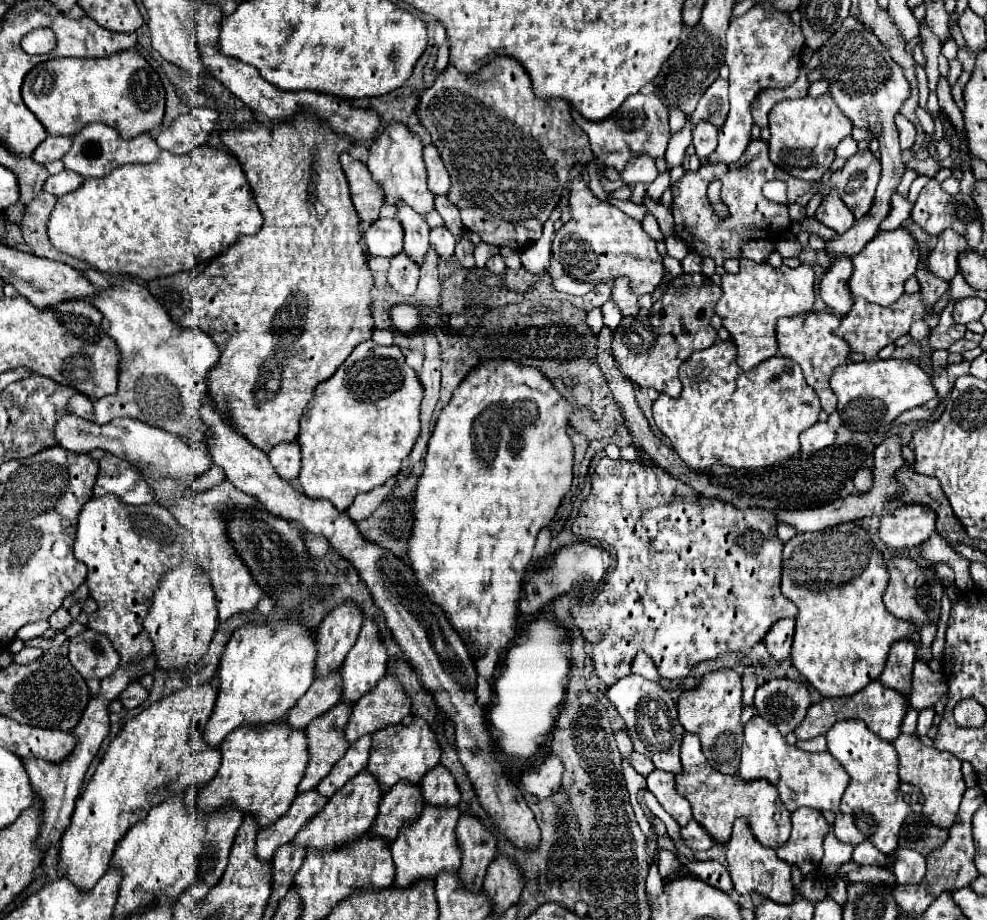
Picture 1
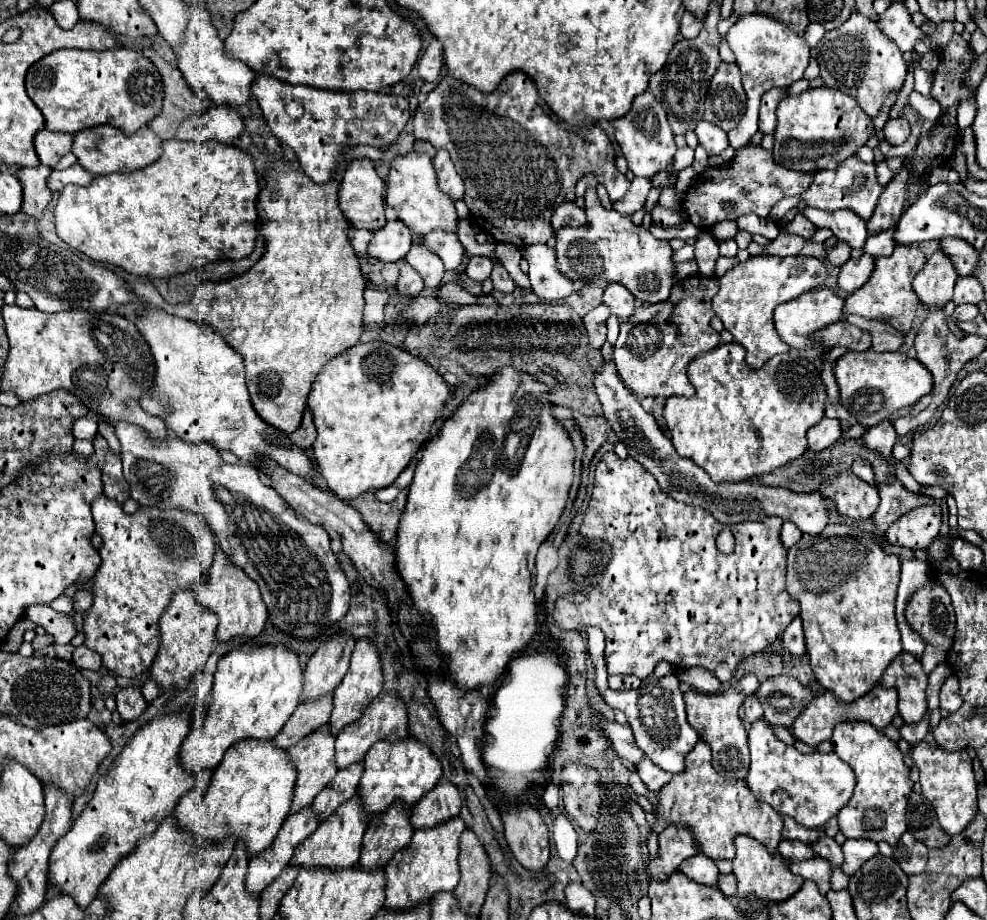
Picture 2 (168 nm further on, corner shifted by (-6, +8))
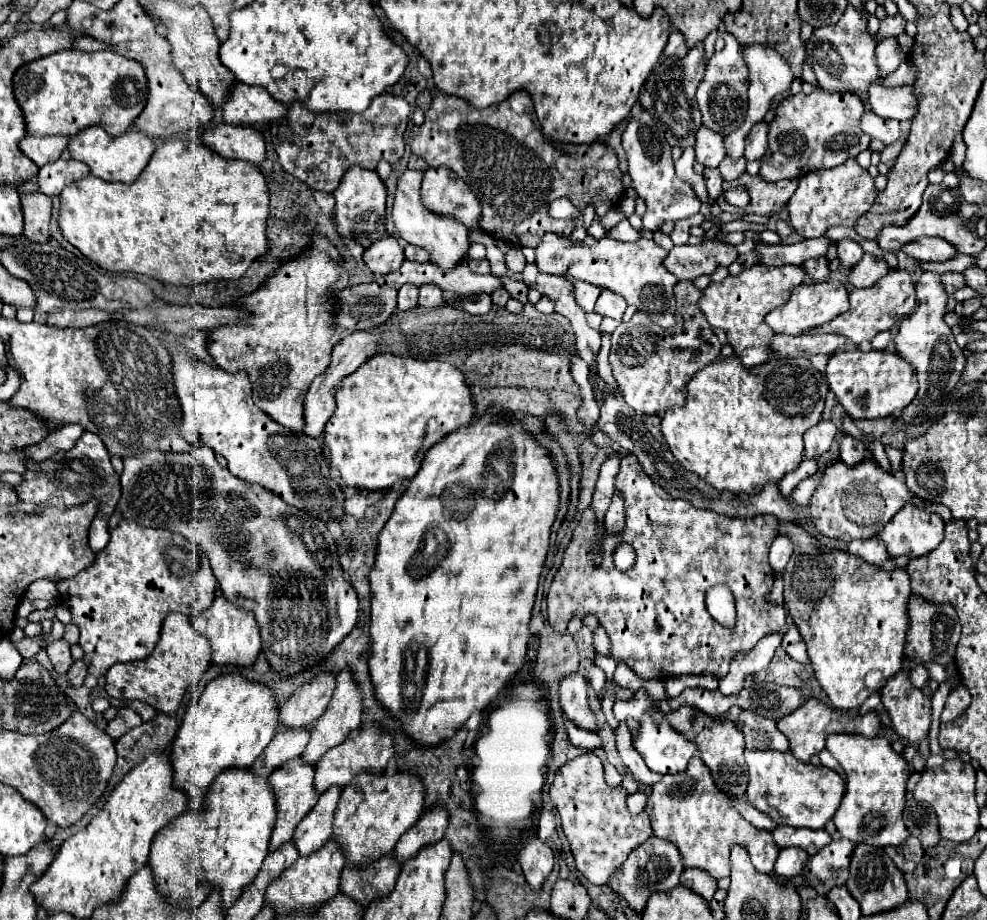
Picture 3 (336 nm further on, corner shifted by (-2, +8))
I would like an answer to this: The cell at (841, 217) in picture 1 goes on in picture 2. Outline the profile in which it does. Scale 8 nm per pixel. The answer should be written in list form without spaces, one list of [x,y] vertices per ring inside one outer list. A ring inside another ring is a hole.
[[[805,207],[806,215],[810,221],[814,221],[814,225],[818,227],[826,227],[830,229],[840,241],[848,241],[852,247],[862,247],[866,237],[868,237],[868,229],[866,229],[866,221],[862,217],[858,217],[856,213],[850,213],[848,209],[836,209],[836,211],[822,211],[812,207]]]

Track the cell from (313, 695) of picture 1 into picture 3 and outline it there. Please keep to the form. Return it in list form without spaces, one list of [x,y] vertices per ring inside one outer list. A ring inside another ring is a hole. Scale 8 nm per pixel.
[[[278,729],[274,739],[254,761],[252,773],[258,777],[268,777],[272,771],[280,769],[294,757],[302,755],[302,751],[306,749],[308,737],[310,737],[310,729],[304,729],[304,733],[284,733],[284,729]]]

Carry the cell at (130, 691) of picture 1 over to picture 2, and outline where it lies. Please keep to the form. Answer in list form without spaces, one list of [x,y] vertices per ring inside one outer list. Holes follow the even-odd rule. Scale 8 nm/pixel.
[[[124,687],[116,693],[116,709],[122,715],[122,719],[132,721],[136,719],[144,709],[146,709],[146,699],[142,697],[142,689],[140,687]]]

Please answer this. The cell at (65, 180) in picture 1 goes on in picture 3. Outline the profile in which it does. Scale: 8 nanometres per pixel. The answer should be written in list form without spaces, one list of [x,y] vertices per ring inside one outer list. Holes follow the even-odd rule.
[[[58,159],[58,161],[52,161],[44,167],[40,167],[40,173],[38,173],[38,185],[40,185],[40,191],[54,197],[54,195],[60,195],[60,191],[72,183],[72,181],[78,181],[78,179],[84,179],[90,175],[90,169],[80,163],[80,161],[74,161],[74,159]]]

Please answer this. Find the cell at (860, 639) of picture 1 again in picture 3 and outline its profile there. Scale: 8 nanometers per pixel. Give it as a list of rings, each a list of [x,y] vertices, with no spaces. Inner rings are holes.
[[[784,521],[780,525],[782,533],[792,541],[794,553],[784,571],[784,605],[794,619],[802,639],[808,647],[808,657],[814,667],[816,679],[830,697],[836,709],[858,709],[868,697],[879,691],[902,669],[904,643],[910,627],[908,621],[908,599],[912,597],[910,577],[904,569],[882,571],[872,567],[870,573],[860,575],[860,559],[844,551],[824,553],[816,541],[794,523]]]

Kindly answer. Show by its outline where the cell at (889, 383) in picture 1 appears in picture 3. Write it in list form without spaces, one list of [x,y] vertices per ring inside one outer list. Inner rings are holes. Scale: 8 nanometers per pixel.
[[[840,351],[826,365],[830,391],[852,419],[878,419],[902,411],[916,397],[916,371],[898,353],[888,351]]]

